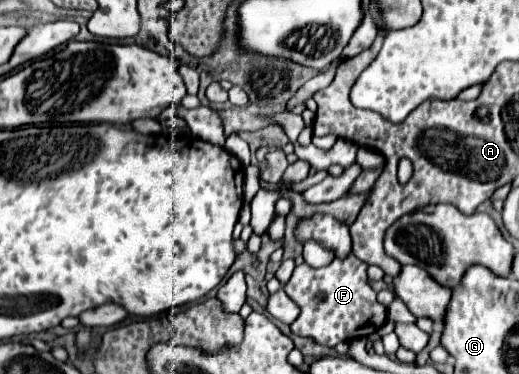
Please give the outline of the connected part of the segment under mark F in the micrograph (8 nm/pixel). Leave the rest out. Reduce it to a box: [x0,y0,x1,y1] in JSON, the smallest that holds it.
[284,254,386,346]

